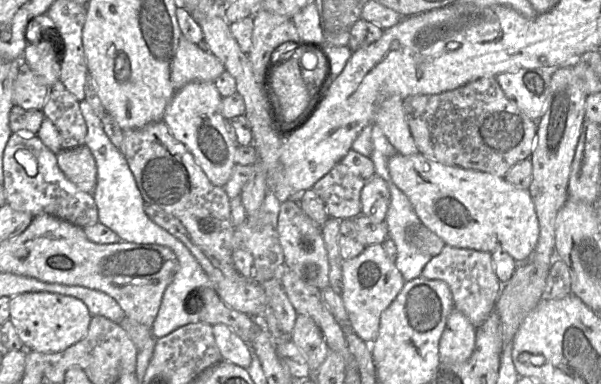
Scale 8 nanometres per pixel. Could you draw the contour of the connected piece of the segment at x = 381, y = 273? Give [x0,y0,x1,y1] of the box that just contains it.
[341,244,405,344]

